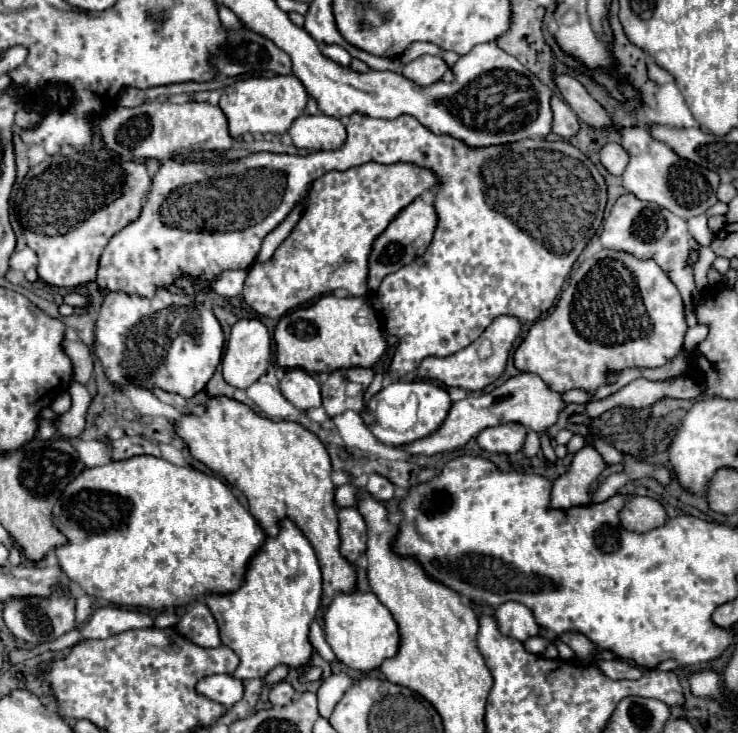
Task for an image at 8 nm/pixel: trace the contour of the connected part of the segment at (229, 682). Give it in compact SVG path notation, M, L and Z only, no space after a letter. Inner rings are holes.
M214 674L214 676L206 676L198 682L196 690L204 696L208 696L214 702L224 704L226 708L234 706L242 694L244 694L244 686L242 680L230 676L230 674Z

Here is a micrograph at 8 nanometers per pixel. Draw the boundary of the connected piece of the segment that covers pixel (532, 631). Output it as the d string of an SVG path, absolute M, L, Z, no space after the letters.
M504 602L502 606L498 606L496 622L502 634L518 638L520 642L538 636L540 632L540 626L536 624L532 610L520 602Z

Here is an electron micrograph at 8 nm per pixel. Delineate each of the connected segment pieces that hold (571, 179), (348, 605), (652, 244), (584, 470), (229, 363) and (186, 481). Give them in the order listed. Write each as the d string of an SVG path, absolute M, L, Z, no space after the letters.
M352 114L350 122L346 126L348 138L346 142L338 148L338 150L328 150L328 152L314 152L308 156L290 156L290 154L270 154L270 152L254 152L248 154L240 160L232 160L232 162L224 162L224 164L204 164L204 162L176 162L176 160L166 160L160 170L156 172L154 180L152 180L152 190L148 194L146 206L140 212L140 218L136 222L132 222L130 226L126 226L124 230L120 230L118 234L112 236L112 240L108 242L108 246L104 248L104 252L100 254L98 260L98 286L102 290L110 290L110 292L126 292L126 294L138 294L138 296L152 296L158 288L162 286L172 286L174 280L182 274L188 272L192 276L200 276L204 280L214 278L216 274L224 272L224 270L238 270L244 268L248 270L260 250L260 244L264 240L264 236L274 230L288 214L290 210L304 198L310 182L314 182L316 178L320 178L322 174L330 172L330 170L348 170L366 162L378 162L378 164L396 164L396 162L412 162L424 168L430 168L438 178L440 178L440 186L436 188L436 202L434 208L438 212L438 228L434 232L434 240L428 246L426 254L418 260L414 260L410 266L400 268L394 274L388 274L378 292L370 294L370 302L374 306L376 312L380 312L384 328L388 334L396 336L400 340L400 350L394 354L392 364L390 364L390 372L394 378L402 378L408 372L414 372L418 368L418 364L426 358L426 356L452 356L458 350L466 348L468 344L472 344L490 324L494 318L508 314L508 316L516 316L522 322L536 322L540 316L544 316L556 302L576 258L580 256L580 252L584 250L584 246L592 240L592 236L600 230L602 226L602 216L604 216L604 208L606 208L606 182L600 176L600 172L596 170L596 166L590 162L590 158L586 154L582 154L576 146L572 146L570 142L548 142L548 140L540 140L540 138L530 138L530 140L522 140L522 142L514 142L514 144L506 144L506 146L490 146L490 148L478 148L472 150L468 148L464 142L452 138L452 136L436 136L430 130L426 130L416 118L396 118L396 120L380 120L380 118L370 118L366 114Z
M374 592L336 594L324 610L324 638L340 662L364 672L380 668L384 658L392 658L398 652L400 644L398 626L390 610L382 606Z
M624 194L616 200L608 220L604 222L600 242L604 248L612 250L622 250L628 254L634 254L636 258L650 258L654 260L662 270L670 274L670 280L676 284L676 288L682 294L682 300L686 306L694 306L700 298L698 288L694 284L694 276L690 274L688 266L688 254L690 254L690 232L686 220L678 218L670 210L652 204L652 202L642 202L634 194Z
M592 446L576 452L570 470L552 486L550 508L568 510L572 506L586 506L590 502L588 488L604 470L604 460Z
M244 318L232 326L228 346L222 358L224 380L234 388L246 388L256 382L270 366L270 332L258 318Z
M134 456L128 460L120 462L108 462L104 466L94 466L82 470L78 478L74 478L66 490L62 490L54 510L52 510L52 520L54 526L68 538L64 546L56 546L56 558L60 562L62 572L78 584L88 596L94 598L104 598L116 606L134 606L134 608L154 608L154 610L164 610L168 606L186 606L210 592L230 592L236 590L242 584L242 574L246 572L246 562L258 552L262 542L266 540L266 534L258 526L258 522L252 518L252 514L236 500L236 496L230 492L230 488L216 476L208 476L200 470L194 470L190 466L176 466L170 464L164 458L156 456Z

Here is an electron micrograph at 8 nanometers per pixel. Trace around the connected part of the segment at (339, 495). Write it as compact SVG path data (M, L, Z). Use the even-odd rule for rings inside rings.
M348 482L344 486L338 486L336 492L334 492L334 502L336 502L336 508L350 508L350 506L356 506L356 492L358 488Z

